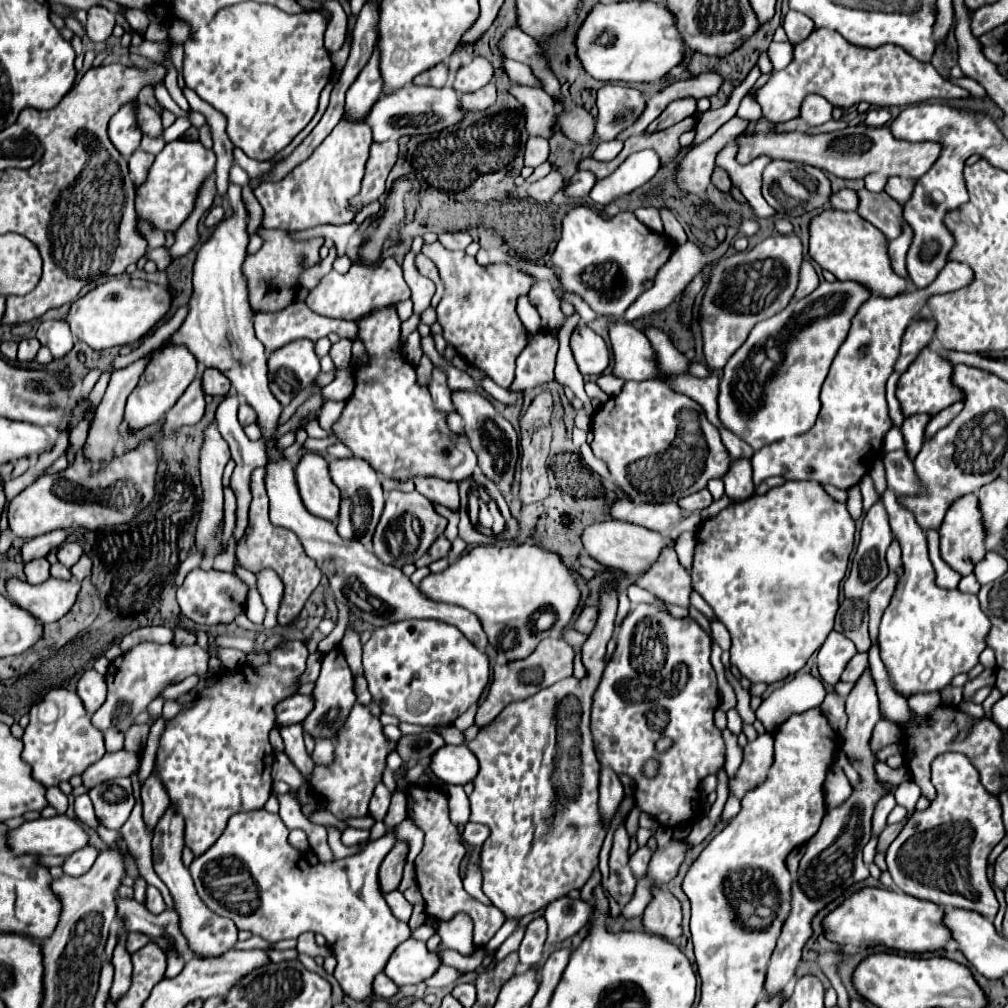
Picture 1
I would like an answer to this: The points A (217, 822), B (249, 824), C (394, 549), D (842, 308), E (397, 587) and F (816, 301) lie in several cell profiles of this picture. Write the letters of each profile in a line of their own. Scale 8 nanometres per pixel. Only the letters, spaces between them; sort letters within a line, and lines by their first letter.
A
B
C
D F
E

